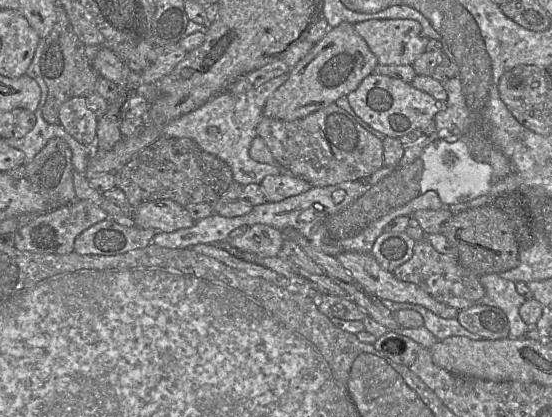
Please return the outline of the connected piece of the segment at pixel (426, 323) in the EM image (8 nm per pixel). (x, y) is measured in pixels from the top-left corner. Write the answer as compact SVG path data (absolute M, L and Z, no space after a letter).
M381 300L382 303L391 311L396 312L403 309L414 310L423 318L423 326L428 329L438 341L451 336L464 336L473 340L488 340L465 329L457 318L445 319L434 314L429 309L413 303L399 303L390 300Z

